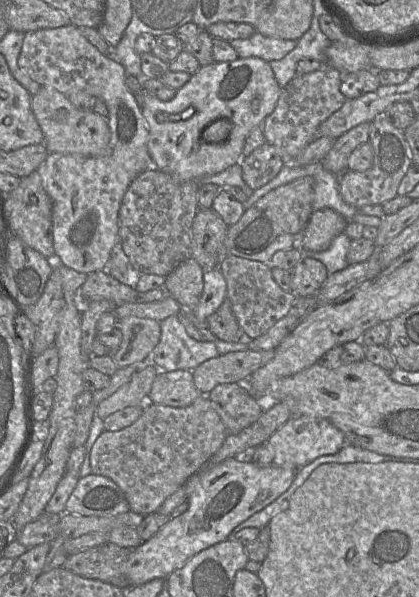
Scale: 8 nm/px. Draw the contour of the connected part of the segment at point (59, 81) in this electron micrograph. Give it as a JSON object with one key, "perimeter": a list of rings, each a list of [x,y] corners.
{"perimeter":[[[73,24],[26,32],[18,65],[42,86],[52,87],[65,95],[83,91],[101,98],[108,107],[109,153],[93,157],[49,153],[36,170],[53,203],[55,255],[61,264],[78,272],[90,274],[103,271],[119,242],[122,199],[136,176],[153,167],[147,149],[149,128],[141,105],[126,84],[125,67],[100,53]]]}

